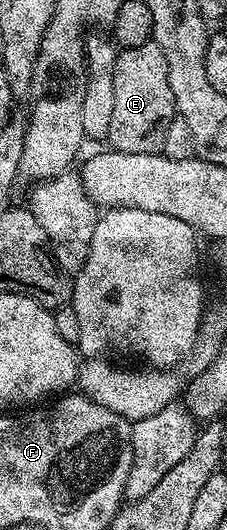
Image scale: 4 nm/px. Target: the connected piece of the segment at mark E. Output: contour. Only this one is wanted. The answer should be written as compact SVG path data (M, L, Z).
M155 39L141 46L122 49L113 66L113 118L106 143L125 154L160 154L165 146L165 130L175 120L175 99L169 86L169 62Z

